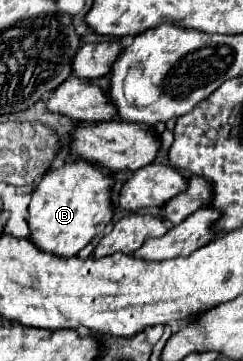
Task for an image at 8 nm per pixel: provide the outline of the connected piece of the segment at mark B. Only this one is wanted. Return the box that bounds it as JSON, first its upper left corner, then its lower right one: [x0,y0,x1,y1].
[28,162,114,256]

